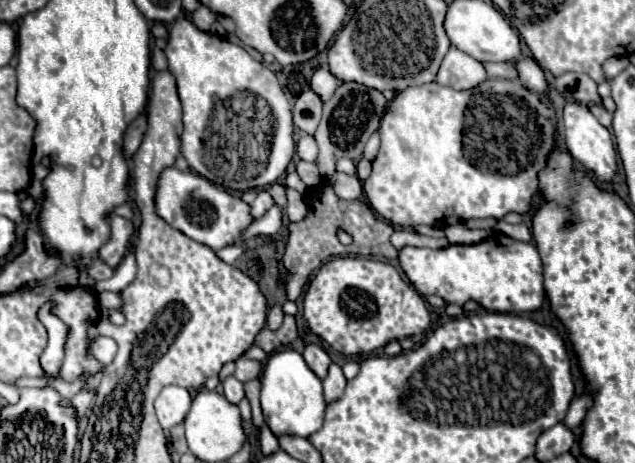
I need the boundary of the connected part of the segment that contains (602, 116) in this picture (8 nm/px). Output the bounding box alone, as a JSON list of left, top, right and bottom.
[589,105,611,127]

